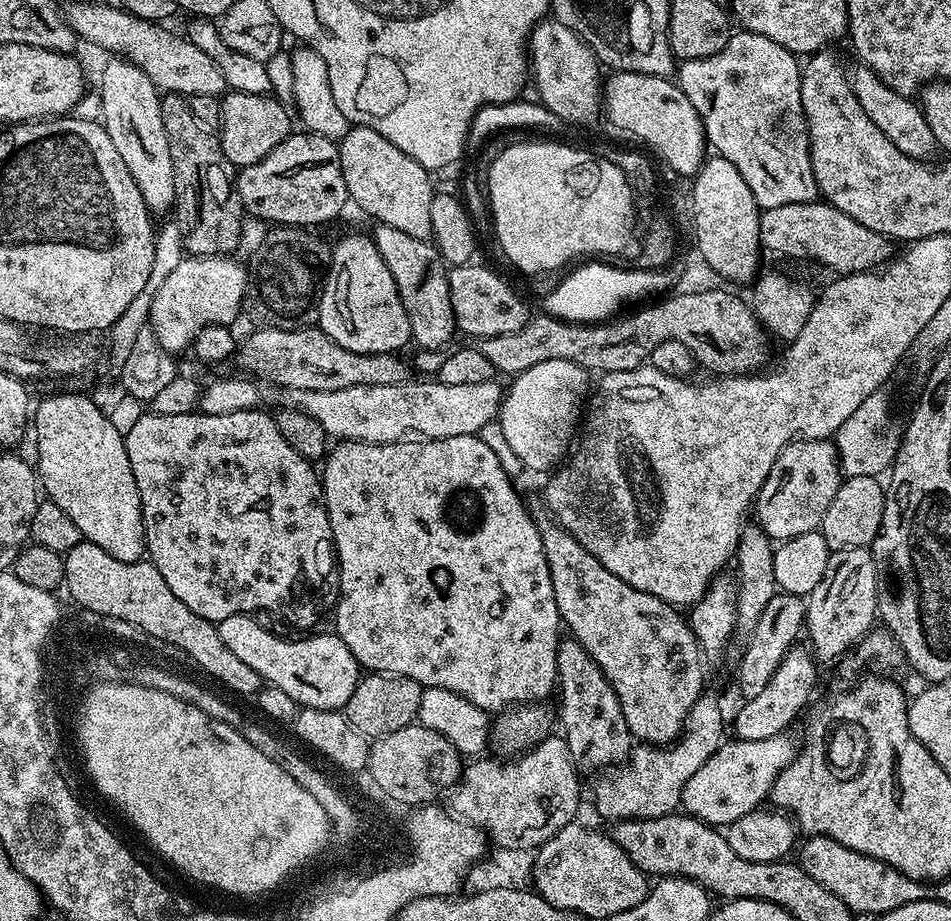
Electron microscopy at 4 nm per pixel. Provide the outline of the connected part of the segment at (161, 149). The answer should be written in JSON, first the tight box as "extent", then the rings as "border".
{"extent":[98,58,176,214],"border":[[[108,58],[104,69],[100,72],[98,93],[101,100],[99,119],[102,121],[106,134],[110,134],[110,142],[114,142],[118,154],[122,154],[122,162],[126,162],[126,170],[138,182],[138,190],[142,190],[142,198],[148,211],[153,214],[173,211],[176,195],[174,194],[174,166],[170,158],[170,142],[166,142],[166,126],[162,126],[162,93],[150,78],[134,62],[123,58]]]}

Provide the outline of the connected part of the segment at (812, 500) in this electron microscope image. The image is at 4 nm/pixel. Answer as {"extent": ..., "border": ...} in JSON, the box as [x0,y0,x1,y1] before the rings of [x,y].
{"extent":[754,440,842,542],"border":[[[794,440],[778,454],[762,490],[754,501],[754,520],[760,529],[772,539],[773,542],[783,542],[798,538],[807,532],[819,529],[830,502],[834,502],[834,494],[838,494],[842,483],[840,455],[835,443],[826,440]]]}

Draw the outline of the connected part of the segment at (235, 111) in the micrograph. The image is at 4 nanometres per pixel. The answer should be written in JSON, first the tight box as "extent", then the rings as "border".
{"extent":[220,90,294,169],"border":[[[231,90],[225,91],[221,101],[220,109],[220,145],[230,163],[236,165],[237,169],[250,166],[254,162],[262,162],[274,146],[278,146],[294,131],[294,116],[275,100],[275,95],[269,94],[242,94]]]}

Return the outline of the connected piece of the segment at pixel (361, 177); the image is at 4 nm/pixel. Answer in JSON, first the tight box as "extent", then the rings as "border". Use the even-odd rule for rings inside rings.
{"extent":[338,124,434,241],"border":[[[357,124],[349,127],[348,133],[338,141],[340,150],[340,165],[342,166],[342,178],[346,178],[346,190],[349,201],[357,204],[368,216],[373,216],[376,224],[394,226],[394,230],[403,230],[413,238],[431,241],[432,227],[430,226],[430,202],[434,195],[429,169],[424,168],[414,158],[402,154],[394,142],[382,138],[378,130],[370,130],[366,126]]]}

